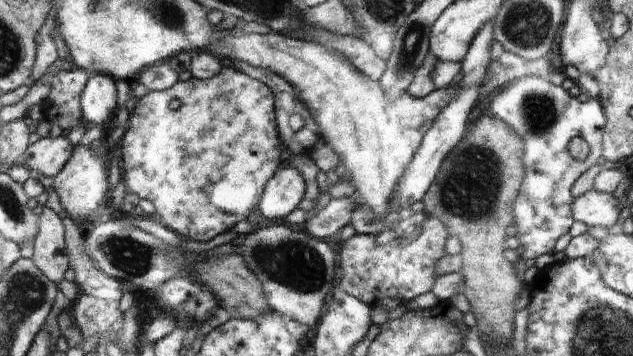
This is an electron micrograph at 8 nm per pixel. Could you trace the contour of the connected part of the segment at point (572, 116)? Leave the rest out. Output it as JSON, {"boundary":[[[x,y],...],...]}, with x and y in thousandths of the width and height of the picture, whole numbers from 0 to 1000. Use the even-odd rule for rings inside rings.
{"boundary":[[[834,211],[817,216],[799,253],[787,261],[784,275],[774,292],[777,320],[803,346],[807,365],[814,365],[828,390],[826,458],[831,478],[831,494],[826,500],[825,528],[820,534],[820,551],[815,553],[810,598],[814,607],[814,629],[818,638],[815,666],[821,671],[825,694],[829,697],[825,725],[817,742],[817,767],[821,781],[828,781],[831,756],[831,730],[836,725],[850,725],[863,708],[869,708],[878,685],[878,674],[894,657],[904,635],[904,525],[910,506],[919,494],[934,466],[945,455],[945,444],[953,435],[951,427],[951,360],[959,348],[951,301],[940,278],[930,278],[927,287],[913,287],[910,275],[904,275],[888,239],[872,242],[869,228],[856,225],[856,219]],[[904,388],[923,388],[932,410],[932,430],[923,449],[910,447],[900,435],[897,424],[897,399]]]}

